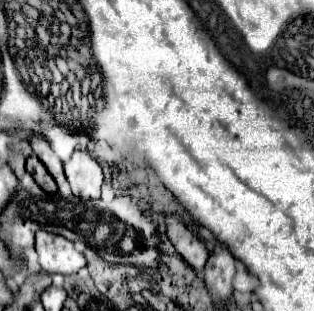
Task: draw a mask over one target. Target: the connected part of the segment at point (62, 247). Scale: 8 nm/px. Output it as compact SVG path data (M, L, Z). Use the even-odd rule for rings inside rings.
M43 230L35 234L35 250L39 254L39 264L47 274L67 276L79 272L87 264L85 256L75 250L71 240Z

